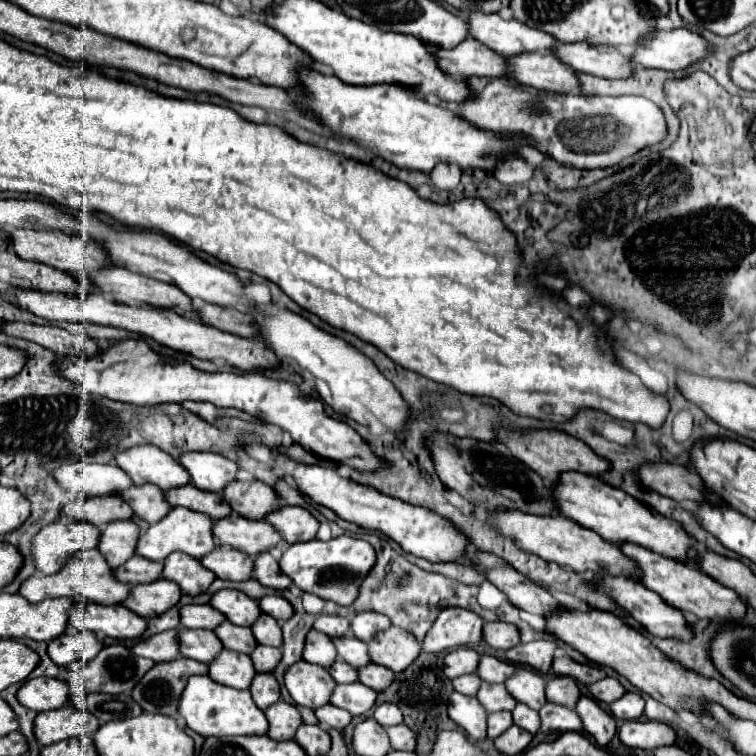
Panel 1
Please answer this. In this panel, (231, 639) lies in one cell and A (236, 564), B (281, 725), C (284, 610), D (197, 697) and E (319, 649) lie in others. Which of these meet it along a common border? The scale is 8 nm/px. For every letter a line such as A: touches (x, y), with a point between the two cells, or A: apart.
A: apart
B: apart
C: apart
D: apart
E: apart

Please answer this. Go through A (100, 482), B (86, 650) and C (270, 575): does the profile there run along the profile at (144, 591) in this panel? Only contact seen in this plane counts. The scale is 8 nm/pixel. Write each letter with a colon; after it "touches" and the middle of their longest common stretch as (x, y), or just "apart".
A: apart
B: apart
C: apart

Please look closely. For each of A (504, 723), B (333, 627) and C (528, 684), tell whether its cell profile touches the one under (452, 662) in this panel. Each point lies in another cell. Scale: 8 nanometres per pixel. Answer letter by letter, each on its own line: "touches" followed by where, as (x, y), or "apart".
A: apart
B: apart
C: apart

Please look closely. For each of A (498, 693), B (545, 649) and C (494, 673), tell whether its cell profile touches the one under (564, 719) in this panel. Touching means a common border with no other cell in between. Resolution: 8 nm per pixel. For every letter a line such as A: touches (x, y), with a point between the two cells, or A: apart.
A: apart
B: apart
C: apart

